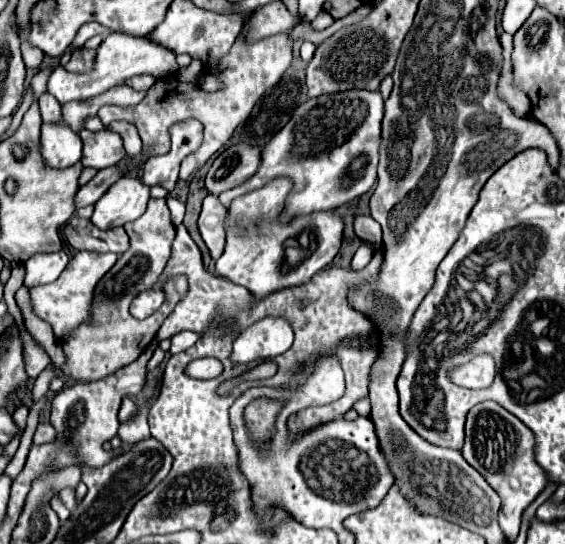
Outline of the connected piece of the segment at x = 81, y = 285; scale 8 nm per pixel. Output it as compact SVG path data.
M78 251L56 281L52 281L50 285L42 285L42 287L30 287L30 301L32 301L34 313L52 327L58 341L66 341L74 329L78 329L84 323L90 323L94 287L114 263L116 263L114 253Z

